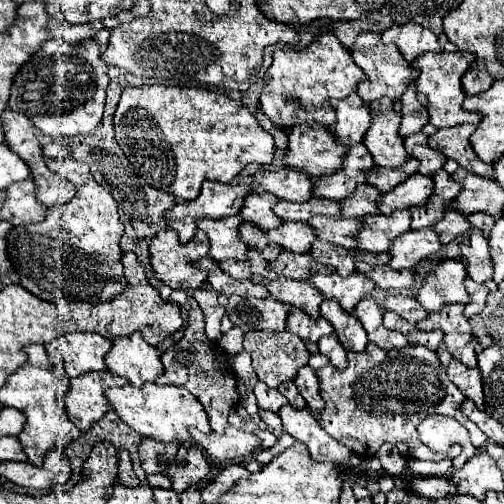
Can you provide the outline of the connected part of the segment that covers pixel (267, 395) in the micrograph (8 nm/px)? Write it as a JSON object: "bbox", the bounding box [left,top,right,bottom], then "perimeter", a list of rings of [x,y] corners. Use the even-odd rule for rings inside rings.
{"bbox":[253,382,287,412],"perimeter":[[[257,382],[255,384],[253,394],[257,398],[259,408],[265,408],[265,410],[271,410],[271,412],[279,412],[279,408],[287,402],[287,398],[277,388],[269,388],[263,382]]]}

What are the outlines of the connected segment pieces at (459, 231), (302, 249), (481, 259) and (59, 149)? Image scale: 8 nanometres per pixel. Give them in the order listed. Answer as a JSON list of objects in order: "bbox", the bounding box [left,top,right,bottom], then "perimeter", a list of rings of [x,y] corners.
[{"bbox":[433,208,471,244],"perimeter":[[[455,208],[455,210],[449,210],[449,212],[445,214],[445,218],[443,218],[437,226],[433,226],[433,228],[435,228],[437,234],[441,236],[441,242],[443,242],[443,244],[449,244],[449,242],[455,240],[457,236],[463,236],[465,232],[469,232],[471,224],[469,224],[467,216]]]},{"bbox":[267,222,315,254],"perimeter":[[[283,222],[279,228],[267,232],[269,240],[275,244],[281,244],[285,250],[291,250],[295,254],[309,254],[315,236],[315,230],[305,222]]]},{"bbox":[461,228,493,284],"perimeter":[[[471,228],[471,232],[461,240],[461,258],[467,264],[467,274],[477,282],[485,284],[493,278],[493,260],[489,250],[489,240],[481,230]]]},{"bbox":[43,142,69,158],"perimeter":[[[57,142],[43,146],[43,154],[45,154],[47,158],[69,158],[69,150],[63,148],[63,146],[57,144]]]}]

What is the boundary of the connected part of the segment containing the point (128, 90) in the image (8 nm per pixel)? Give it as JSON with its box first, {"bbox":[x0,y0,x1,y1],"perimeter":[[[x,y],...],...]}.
{"bbox":[115,84,275,202],"perimeter":[[[161,84],[125,87],[115,112],[115,138],[129,162],[133,164],[133,170],[149,186],[165,190],[181,202],[193,200],[199,194],[201,182],[205,178],[223,178],[223,184],[229,184],[247,164],[271,164],[275,152],[273,136],[259,126],[257,118],[241,102],[235,102],[205,87],[179,88],[179,85]]]}

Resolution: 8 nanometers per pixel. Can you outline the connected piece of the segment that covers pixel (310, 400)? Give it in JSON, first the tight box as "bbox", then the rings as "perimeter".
{"bbox":[295,366,325,412],"perimeter":[[[311,366],[299,368],[295,376],[295,384],[297,384],[297,390],[303,394],[303,398],[307,400],[307,406],[313,412],[319,412],[325,406],[321,398],[321,388],[319,388],[319,376]]]}

